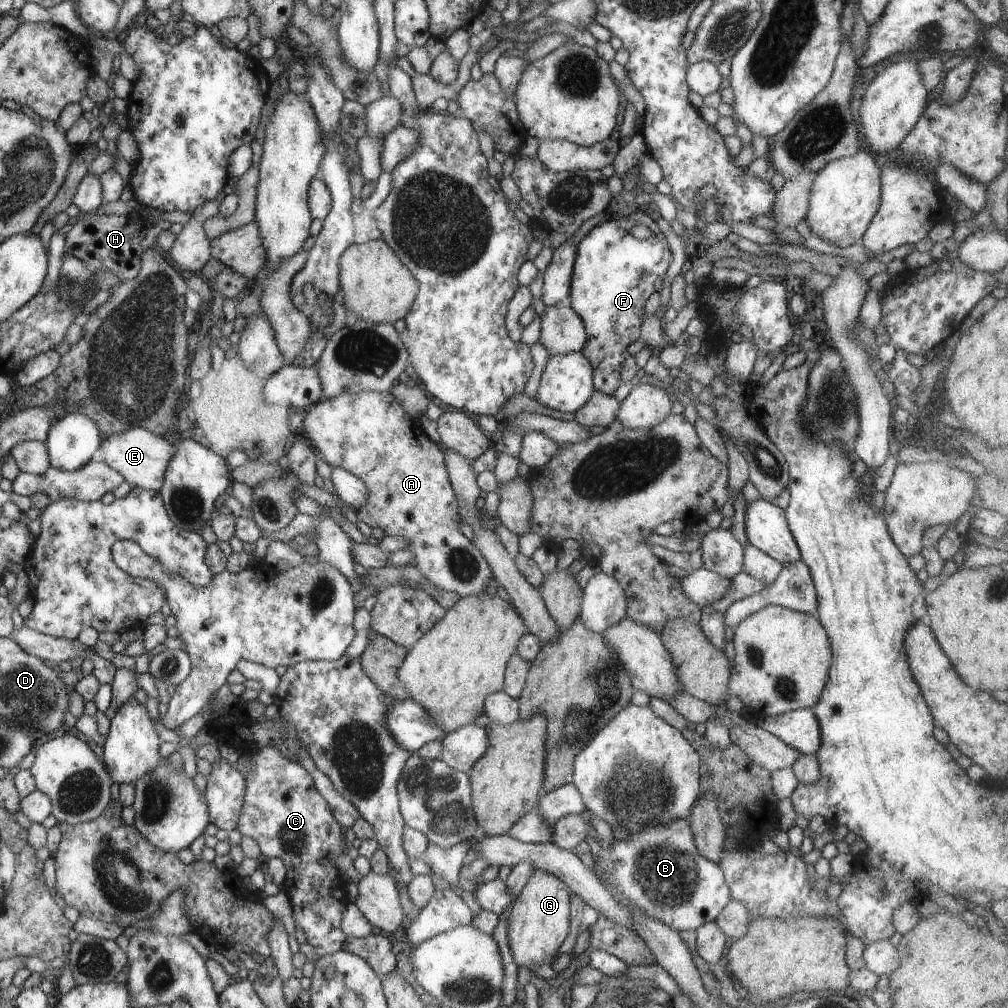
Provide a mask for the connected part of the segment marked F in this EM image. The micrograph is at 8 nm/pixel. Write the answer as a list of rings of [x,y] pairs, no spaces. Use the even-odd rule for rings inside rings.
[[[630,212],[620,220],[609,220],[594,225],[592,230],[585,229],[576,241],[576,259],[574,260],[571,277],[571,288],[568,303],[571,308],[582,318],[586,326],[587,342],[582,348],[582,354],[588,358],[593,369],[594,389],[613,396],[621,381],[621,370],[628,358],[628,346],[641,336],[641,325],[644,320],[644,308],[647,300],[654,292],[659,292],[669,264],[672,262],[672,252],[668,240],[659,229],[657,216],[649,212]],[[644,224],[650,228],[650,236],[640,240],[632,234],[632,228]]]

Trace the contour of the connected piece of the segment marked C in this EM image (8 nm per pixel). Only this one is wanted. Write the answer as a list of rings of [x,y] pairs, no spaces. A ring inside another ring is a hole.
[[[258,746],[257,750],[246,758],[250,766],[244,790],[243,810],[238,818],[238,831],[250,836],[258,843],[262,855],[280,858],[286,865],[286,878],[283,889],[292,905],[292,918],[296,926],[304,932],[306,941],[313,946],[319,957],[343,949],[346,936],[341,930],[342,914],[348,904],[347,882],[341,879],[336,866],[336,858],[346,852],[344,829],[338,824],[326,800],[314,786],[314,778],[297,760],[290,760],[278,752],[274,746]]]

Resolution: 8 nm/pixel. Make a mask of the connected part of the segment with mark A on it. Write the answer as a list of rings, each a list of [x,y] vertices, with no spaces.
[[[342,392],[336,398],[316,402],[312,408],[298,415],[295,427],[302,434],[308,434],[309,442],[326,463],[350,472],[368,486],[370,496],[362,508],[357,508],[359,521],[373,530],[384,530],[387,536],[406,538],[410,542],[407,550],[414,556],[414,564],[436,588],[460,597],[476,596],[487,590],[493,573],[484,556],[458,528],[462,518],[446,471],[444,454],[438,444],[423,432],[420,424],[408,416],[404,406],[396,402],[391,392]]]

